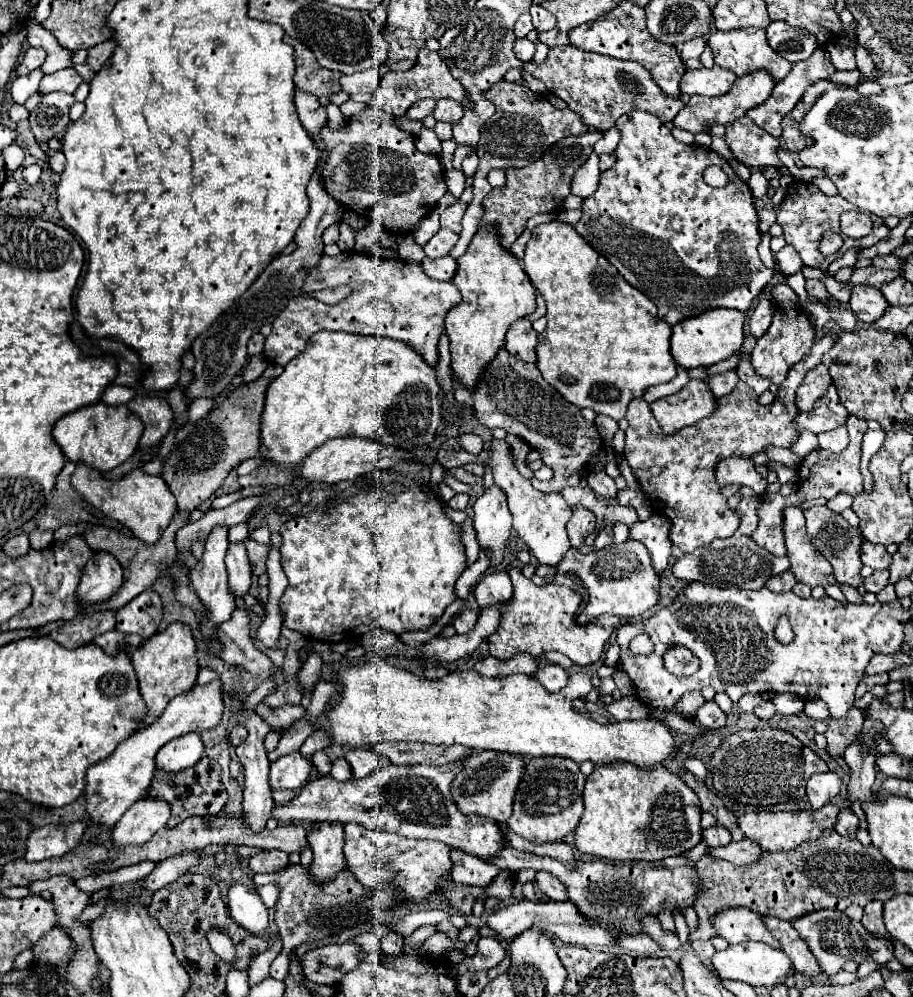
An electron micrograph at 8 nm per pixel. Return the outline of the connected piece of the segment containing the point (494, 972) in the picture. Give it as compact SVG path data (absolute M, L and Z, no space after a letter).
M507 940L503 942L503 944L506 944L507 946L506 957L498 966L491 968L488 971L488 976L490 980L493 980L494 978L496 978L509 968L510 966L509 946L511 943L512 940Z

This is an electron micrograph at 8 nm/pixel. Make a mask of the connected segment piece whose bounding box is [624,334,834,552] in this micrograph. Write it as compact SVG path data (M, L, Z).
M826 334L812 346L810 356L800 360L800 364L796 364L780 384L774 404L760 406L758 395L740 380L728 396L718 398L718 408L712 416L686 426L672 436L662 432L646 400L634 398L630 402L626 414L628 430L624 458L628 460L652 510L662 512L674 522L670 540L682 552L694 552L696 548L710 544L714 538L728 538L738 530L740 520L736 512L728 508L726 498L720 494L720 486L716 484L716 464L724 458L752 458L768 446L790 448L798 440L800 432L792 426L792 418L796 416L796 388L804 380L806 372L822 362L824 352L828 352L832 344L834 338Z

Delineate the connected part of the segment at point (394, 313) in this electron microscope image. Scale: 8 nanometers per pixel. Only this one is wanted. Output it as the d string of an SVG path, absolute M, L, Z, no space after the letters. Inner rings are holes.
M340 252L338 256L322 256L320 264L316 268L312 268L310 276L306 278L306 282L302 286L302 294L298 298L294 298L276 316L276 320L272 324L272 334L266 338L266 344L264 344L264 356L270 364L286 366L292 358L296 358L298 354L304 352L306 342L314 332L342 330L342 332L350 332L350 334L376 334L376 336L388 336L388 338L404 340L416 352L420 352L422 358L430 366L434 366L438 362L438 348L436 346L438 346L440 334L444 332L446 314L460 300L462 300L462 296L452 282L432 280L422 270L422 264L416 264L416 262L406 262L402 258L384 258L384 256L374 256L374 254L366 254L366 252ZM340 284L350 286L352 294L336 306L322 304L316 298L308 296L308 292L316 292L316 290L324 290L324 288L340 286Z

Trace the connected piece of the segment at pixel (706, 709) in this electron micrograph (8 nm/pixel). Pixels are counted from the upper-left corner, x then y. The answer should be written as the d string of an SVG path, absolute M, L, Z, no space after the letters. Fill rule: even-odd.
M710 700L706 702L702 708L698 708L696 712L696 720L708 728L708 730L716 730L716 728L722 728L726 724L726 714Z

